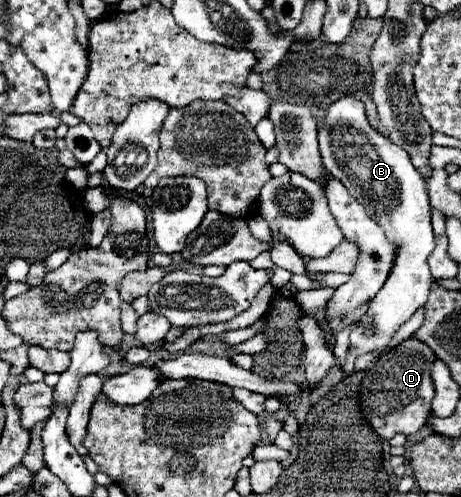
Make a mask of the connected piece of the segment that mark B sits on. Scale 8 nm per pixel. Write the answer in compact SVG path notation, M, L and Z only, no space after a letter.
M346 95L332 103L326 113L324 125L318 131L318 143L326 171L340 179L352 193L352 197L356 197L356 201L362 201L368 215L384 227L388 241L396 245L396 257L390 275L380 293L372 301L368 301L366 317L370 317L372 327L360 321L350 333L348 357L340 367L340 373L346 377L354 371L354 363L360 355L384 351L396 331L412 317L418 307L426 303L430 287L434 283L426 259L434 251L436 243L430 225L430 199L422 175L412 165L404 149L392 145L392 141L370 127L364 115L362 101Z

